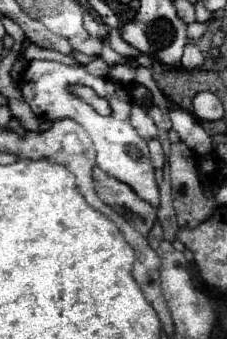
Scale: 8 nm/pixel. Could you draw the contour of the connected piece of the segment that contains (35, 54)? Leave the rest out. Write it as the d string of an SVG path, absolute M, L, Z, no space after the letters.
M27 44L25 50L23 50L23 58L25 60L55 60L55 62L67 62L69 66L77 64L73 56L65 56L65 54L59 54L55 50L45 50L45 48L39 48L35 44Z

